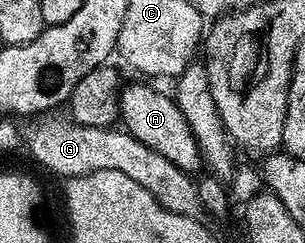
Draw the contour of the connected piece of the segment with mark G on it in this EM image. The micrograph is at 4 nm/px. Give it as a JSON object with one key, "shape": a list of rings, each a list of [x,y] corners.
{"shape":[[[42,114],[32,118],[23,131],[25,147],[32,157],[45,168],[63,175],[65,179],[91,172],[111,171],[126,174],[138,182],[168,212],[192,219],[204,218],[202,202],[199,201],[196,180],[186,171],[173,165],[157,150],[148,149],[135,136],[123,129],[84,127],[71,119],[59,119],[56,115]]]}

